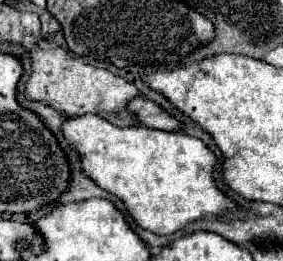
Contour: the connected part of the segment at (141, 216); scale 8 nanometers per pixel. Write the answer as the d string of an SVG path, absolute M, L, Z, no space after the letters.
M96 115L70 117L64 123L64 137L78 149L84 173L94 179L102 189L110 191L126 203L128 213L136 219L142 229L156 235L174 235L186 229L192 221L202 217L226 217L228 213L240 211L238 203L226 197L214 181L214 171L218 167L216 155L206 147L204 141L190 137L186 133L166 133L150 127L116 127Z

